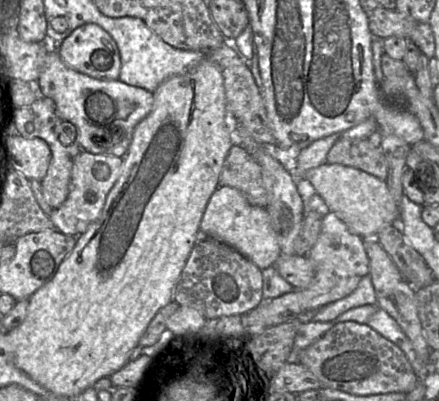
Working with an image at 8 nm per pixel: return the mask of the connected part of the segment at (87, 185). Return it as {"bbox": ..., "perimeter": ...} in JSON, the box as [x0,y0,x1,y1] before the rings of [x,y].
{"bbox":[49,152,122,236],"perimeter":[[[80,152],[74,159],[69,194],[58,208],[52,210],[49,216],[55,229],[72,236],[83,233],[99,217],[108,193],[120,176],[122,164],[122,157]]]}

